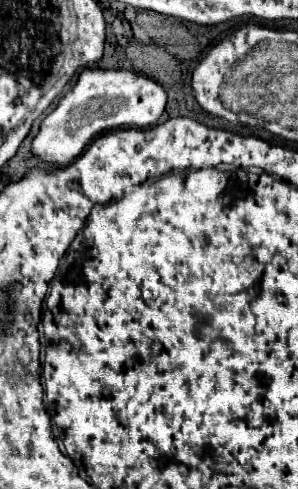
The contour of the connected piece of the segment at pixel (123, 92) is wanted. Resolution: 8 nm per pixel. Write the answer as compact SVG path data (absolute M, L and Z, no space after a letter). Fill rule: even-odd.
M86 68L70 92L42 120L32 140L32 156L44 164L68 166L76 160L92 138L114 128L148 128L158 122L166 108L166 92L160 84L130 70Z

